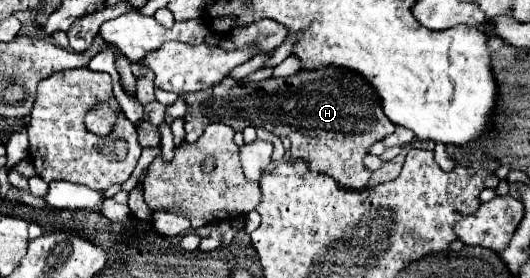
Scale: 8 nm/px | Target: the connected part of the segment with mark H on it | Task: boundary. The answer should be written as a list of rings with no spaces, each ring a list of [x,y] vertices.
[[[335,65],[301,69],[289,77],[271,77],[271,79],[263,79],[259,83],[247,83],[247,85],[227,77],[227,81],[221,81],[211,89],[205,89],[199,93],[187,93],[183,95],[183,99],[187,101],[187,107],[189,107],[189,111],[185,113],[187,143],[197,141],[209,123],[225,123],[233,127],[233,131],[243,131],[247,125],[265,127],[279,137],[291,139],[291,145],[293,145],[291,159],[297,159],[297,157],[307,159],[311,169],[335,177],[343,187],[349,187],[349,189],[363,189],[367,185],[371,171],[363,165],[363,157],[369,153],[369,147],[373,143],[385,139],[395,129],[395,125],[383,113],[379,95],[369,85],[369,81],[365,81],[365,77],[361,77],[351,69],[345,69],[345,67],[339,69]]]

